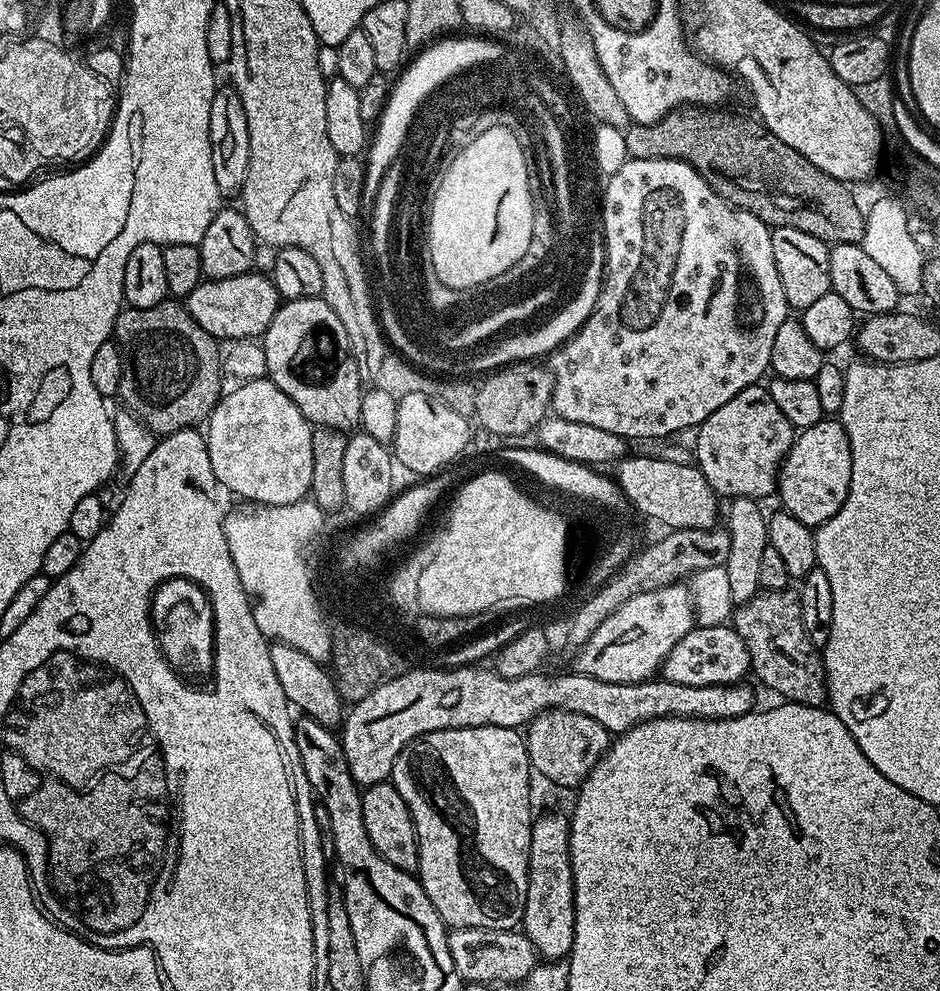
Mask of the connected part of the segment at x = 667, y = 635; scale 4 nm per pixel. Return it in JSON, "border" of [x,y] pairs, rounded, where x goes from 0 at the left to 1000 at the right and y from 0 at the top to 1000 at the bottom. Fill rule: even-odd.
{"border":[[[731,588],[706,590],[702,594],[681,598],[651,620],[629,640],[620,655],[612,659],[612,677],[640,688],[678,690],[693,686],[706,673],[709,660],[730,644],[740,630],[740,617]]]}

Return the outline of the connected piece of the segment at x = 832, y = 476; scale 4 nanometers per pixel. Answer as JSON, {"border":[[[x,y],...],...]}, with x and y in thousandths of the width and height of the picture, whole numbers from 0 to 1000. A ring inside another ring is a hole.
{"border":[[[878,422],[854,433],[843,447],[843,453],[830,472],[828,502],[834,508],[831,509],[833,516],[840,518],[860,533],[871,533],[887,523],[887,519],[891,519],[900,507],[905,473],[904,446],[893,423]]]}

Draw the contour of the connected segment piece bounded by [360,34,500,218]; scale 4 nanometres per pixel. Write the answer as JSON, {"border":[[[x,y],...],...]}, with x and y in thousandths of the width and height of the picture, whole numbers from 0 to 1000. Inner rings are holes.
{"border":[[[511,34],[494,35],[488,38],[469,38],[454,45],[444,55],[448,57],[438,66],[435,64],[424,74],[420,83],[426,87],[426,101],[421,101],[421,105],[410,107],[409,113],[404,116],[404,120],[398,129],[400,138],[397,141],[395,138],[389,149],[389,164],[387,166],[389,184],[385,188],[384,219],[391,220],[396,218],[399,212],[399,201],[402,200],[402,192],[406,187],[407,178],[415,172],[416,165],[421,161],[426,150],[430,148],[430,141],[434,137],[434,131],[438,125],[439,117],[443,116],[444,109],[460,96],[460,85],[464,85],[464,81],[472,81],[472,77],[477,77],[477,73],[485,73],[485,69],[498,69],[498,65],[506,65],[506,61],[519,61],[519,57],[532,57],[532,46],[523,48],[527,39],[516,38]]]}

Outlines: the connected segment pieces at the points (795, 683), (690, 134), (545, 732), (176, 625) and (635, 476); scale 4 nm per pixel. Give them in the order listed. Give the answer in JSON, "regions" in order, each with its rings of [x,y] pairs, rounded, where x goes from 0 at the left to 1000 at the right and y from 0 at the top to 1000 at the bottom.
{"regions":[[[[841,592],[827,597],[809,595],[786,610],[781,618],[783,639],[794,648],[799,677],[817,694],[822,694],[835,707],[856,710],[863,714],[878,713],[881,692],[877,688],[877,668],[873,659],[862,648],[857,632],[853,632],[851,598]]],[[[724,107],[722,109],[718,109],[713,115],[709,115],[704,118],[700,123],[696,123],[695,125],[674,125],[669,124],[668,128],[663,130],[664,134],[664,142],[666,143],[666,151],[668,152],[669,158],[673,161],[686,161],[687,159],[713,159],[714,161],[729,161],[731,165],[734,168],[738,168],[738,172],[743,172],[743,176],[747,176],[747,180],[751,180],[751,184],[755,187],[756,190],[760,191],[762,195],[767,198],[768,201],[773,202],[774,205],[781,207],[783,210],[788,210],[789,212],[794,212],[798,216],[802,216],[812,226],[816,226],[821,230],[844,230],[845,232],[857,232],[857,236],[866,236],[866,240],[870,240],[871,242],[877,243],[878,246],[882,248],[886,248],[888,246],[896,245],[906,245],[906,246],[915,246],[919,236],[919,218],[917,212],[913,212],[912,206],[909,205],[909,201],[906,201],[905,196],[907,191],[903,189],[901,185],[897,182],[893,182],[891,180],[887,180],[883,176],[879,176],[874,172],[870,172],[870,168],[866,168],[866,163],[862,163],[857,160],[853,155],[849,155],[849,151],[845,151],[845,147],[836,147],[836,143],[832,143],[832,139],[828,139],[826,136],[821,134],[821,132],[812,125],[809,124],[807,120],[801,119],[799,116],[796,117],[786,117],[783,113],[770,113],[774,111],[767,111],[762,107]]],[[[585,714],[573,718],[560,735],[562,752],[562,770],[569,782],[580,783],[587,791],[596,795],[616,796],[618,789],[632,777],[632,773],[647,758],[649,740],[640,733],[640,729],[632,729],[632,725],[623,725],[623,720],[611,720],[611,716]]],[[[183,582],[165,594],[159,618],[167,638],[170,658],[197,683],[224,679],[228,672],[228,628],[220,598],[204,585]]],[[[669,458],[654,469],[653,481],[664,496],[665,506],[667,506],[673,514],[677,512],[683,520],[690,521],[694,525],[703,525],[709,531],[706,532],[707,534],[759,534],[763,532],[762,508],[764,508],[764,502],[761,494],[753,489],[751,482],[745,477],[739,467],[722,468],[721,466],[713,466],[705,462],[693,464],[689,460]]]]}

